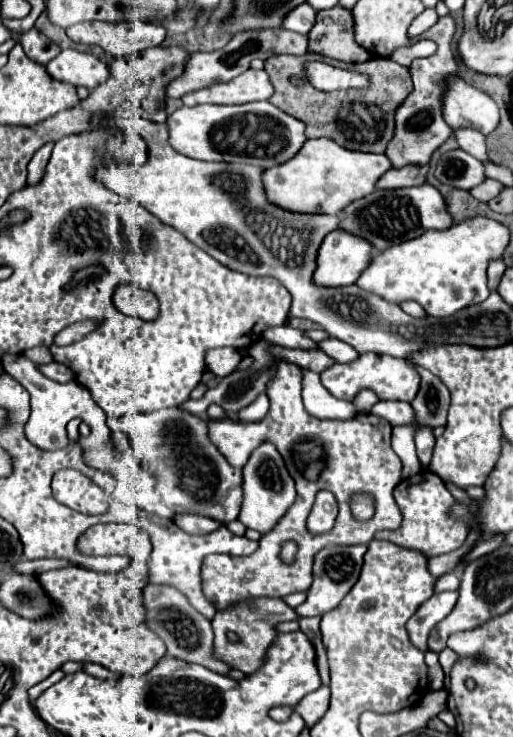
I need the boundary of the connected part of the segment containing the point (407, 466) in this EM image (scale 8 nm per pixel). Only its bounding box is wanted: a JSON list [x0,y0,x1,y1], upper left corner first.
[394,427,422,477]

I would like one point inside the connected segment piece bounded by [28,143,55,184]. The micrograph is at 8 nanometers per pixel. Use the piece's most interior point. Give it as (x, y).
(37, 164)

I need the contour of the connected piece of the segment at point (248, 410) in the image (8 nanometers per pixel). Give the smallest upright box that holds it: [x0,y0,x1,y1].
[238,394,269,421]

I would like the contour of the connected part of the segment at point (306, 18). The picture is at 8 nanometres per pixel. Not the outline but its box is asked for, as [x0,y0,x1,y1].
[282,3,316,35]

